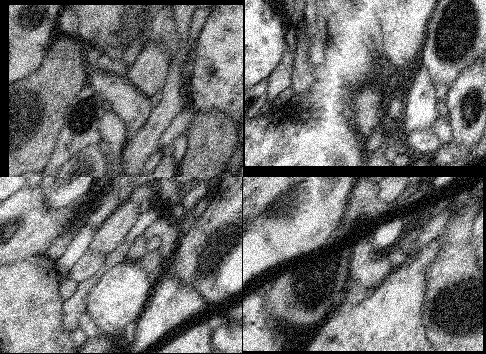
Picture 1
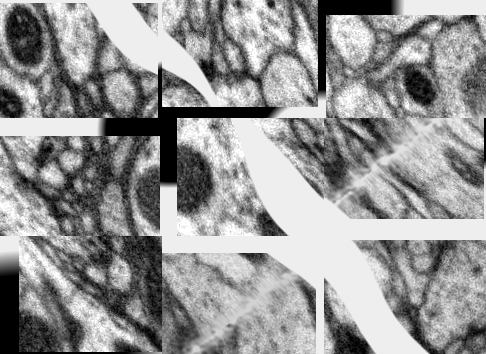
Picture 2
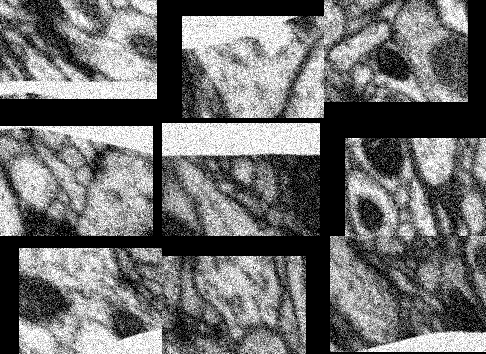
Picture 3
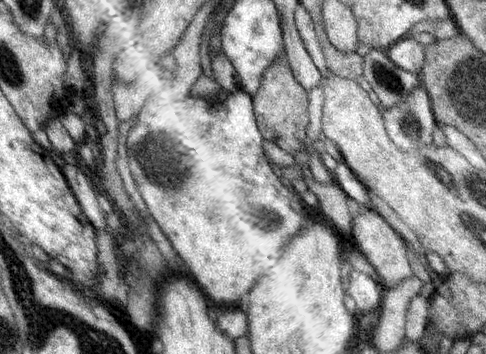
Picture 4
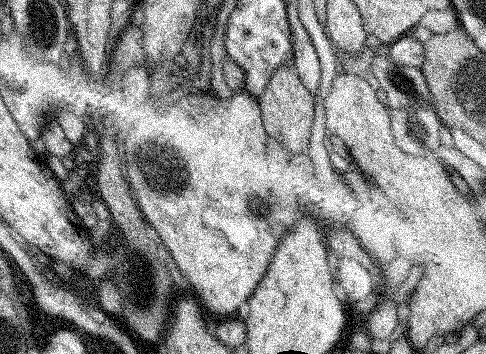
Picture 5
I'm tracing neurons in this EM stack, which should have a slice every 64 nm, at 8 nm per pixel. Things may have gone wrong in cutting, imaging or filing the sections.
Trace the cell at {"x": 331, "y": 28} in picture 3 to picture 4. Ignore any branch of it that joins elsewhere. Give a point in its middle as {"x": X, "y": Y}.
{"x": 340, "y": 28}

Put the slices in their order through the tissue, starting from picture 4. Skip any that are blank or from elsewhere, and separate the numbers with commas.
4, 5, 2, 3, 1

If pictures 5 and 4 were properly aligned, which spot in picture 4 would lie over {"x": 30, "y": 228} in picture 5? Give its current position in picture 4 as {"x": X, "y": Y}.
{"x": 33, "y": 224}

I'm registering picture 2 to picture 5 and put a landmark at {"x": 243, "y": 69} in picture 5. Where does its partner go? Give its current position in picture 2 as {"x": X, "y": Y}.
{"x": 240, "y": 43}

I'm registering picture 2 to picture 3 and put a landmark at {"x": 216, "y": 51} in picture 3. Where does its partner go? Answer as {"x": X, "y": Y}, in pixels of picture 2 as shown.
{"x": 181, "y": 274}

